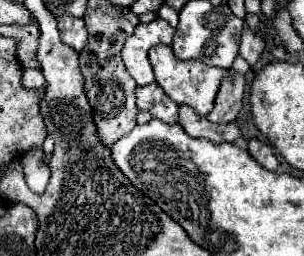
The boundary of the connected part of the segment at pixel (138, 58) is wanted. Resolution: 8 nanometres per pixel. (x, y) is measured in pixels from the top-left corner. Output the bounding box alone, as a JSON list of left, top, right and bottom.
[123,18,175,86]

